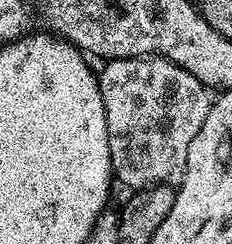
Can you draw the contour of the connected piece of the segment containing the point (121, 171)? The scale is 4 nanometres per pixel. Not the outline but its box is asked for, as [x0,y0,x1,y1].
[99,57,212,191]

